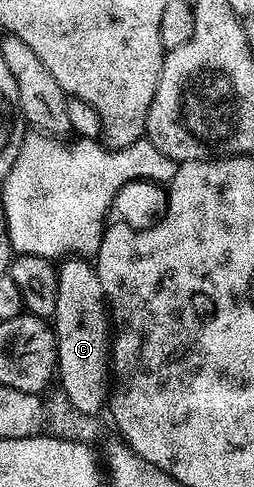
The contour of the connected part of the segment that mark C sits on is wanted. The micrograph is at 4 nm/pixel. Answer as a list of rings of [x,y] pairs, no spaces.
[[[68,259],[59,266],[54,332],[59,388],[78,411],[99,414],[110,397],[110,314],[102,283],[87,260]]]

